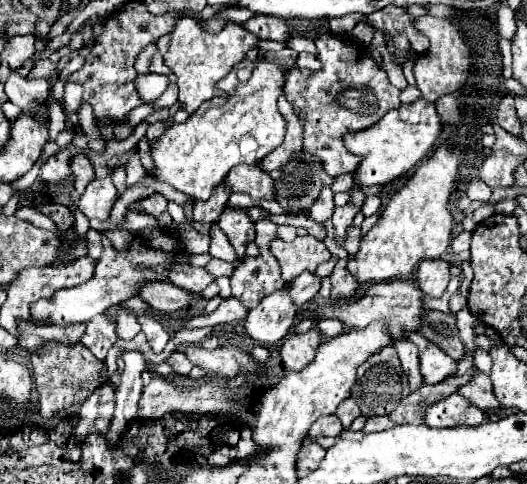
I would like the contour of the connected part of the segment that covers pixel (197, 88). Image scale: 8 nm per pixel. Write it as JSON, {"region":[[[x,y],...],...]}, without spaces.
{"region":[[[184,16],[170,34],[170,48],[164,54],[164,64],[174,72],[176,84],[180,88],[178,104],[188,114],[194,114],[194,110],[198,110],[202,102],[220,96],[222,90],[216,88],[216,82],[222,80],[232,70],[232,66],[244,60],[244,54],[256,46],[258,38],[250,32],[244,32],[244,28],[236,22],[228,22],[220,34],[208,34],[194,18]]]}

